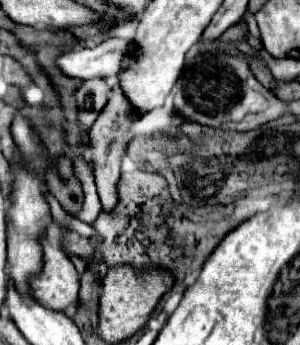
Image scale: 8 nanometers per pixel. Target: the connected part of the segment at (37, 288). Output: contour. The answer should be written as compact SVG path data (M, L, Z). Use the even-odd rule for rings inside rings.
M45 237L42 239L43 262L42 275L30 279L30 291L44 307L64 311L68 305L74 305L80 291L80 279L70 257L54 243L54 247Z

